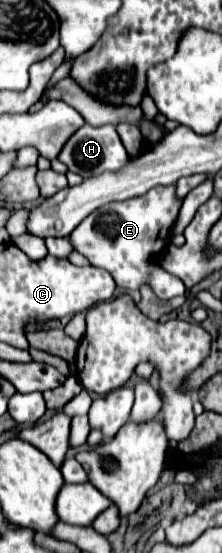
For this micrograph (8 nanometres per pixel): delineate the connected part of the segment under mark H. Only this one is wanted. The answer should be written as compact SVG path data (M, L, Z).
M85 123L65 143L57 159L65 163L69 171L87 177L121 169L129 161L129 155L113 125L93 127Z

